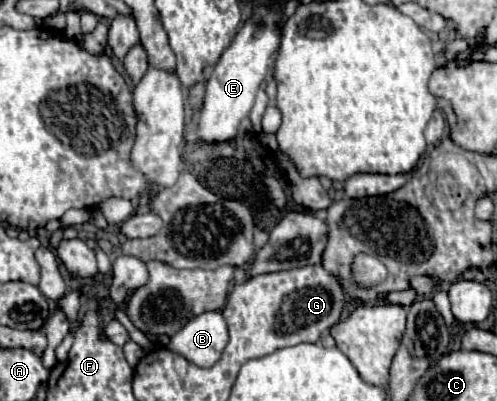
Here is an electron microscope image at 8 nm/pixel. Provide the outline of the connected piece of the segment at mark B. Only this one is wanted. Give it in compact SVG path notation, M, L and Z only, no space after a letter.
M208 311L190 319L166 347L198 367L212 367L228 343L228 327L220 311Z

